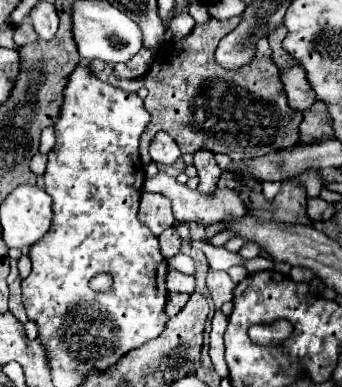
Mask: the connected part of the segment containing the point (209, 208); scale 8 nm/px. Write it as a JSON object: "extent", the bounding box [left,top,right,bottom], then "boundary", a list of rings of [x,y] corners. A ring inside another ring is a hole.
{"extent":[144,174,246,226],"boundary":[[[156,174],[152,180],[144,182],[144,190],[160,192],[160,194],[168,196],[172,200],[172,210],[174,210],[174,216],[178,222],[194,220],[194,222],[208,226],[208,224],[218,224],[228,218],[242,218],[246,214],[246,206],[244,206],[240,192],[230,190],[230,188],[216,188],[212,194],[188,194],[188,186],[178,184],[174,178],[170,178],[166,174]],[[148,184],[150,184],[150,188],[148,188]]]}

